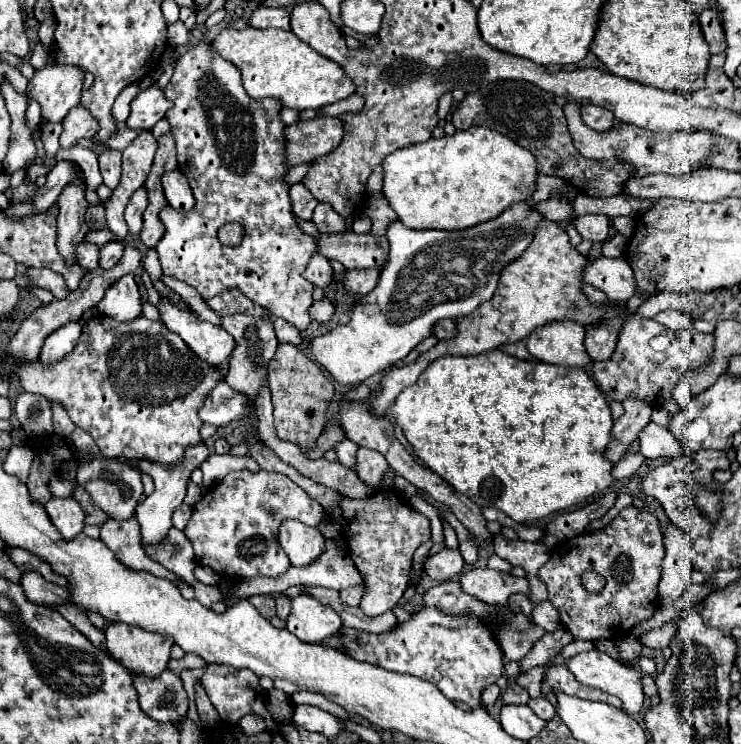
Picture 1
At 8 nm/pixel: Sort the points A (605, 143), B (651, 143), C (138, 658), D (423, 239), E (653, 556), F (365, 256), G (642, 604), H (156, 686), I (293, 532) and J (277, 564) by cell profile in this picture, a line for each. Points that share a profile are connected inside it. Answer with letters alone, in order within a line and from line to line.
A B
C
D
E G
F
H
I
J

